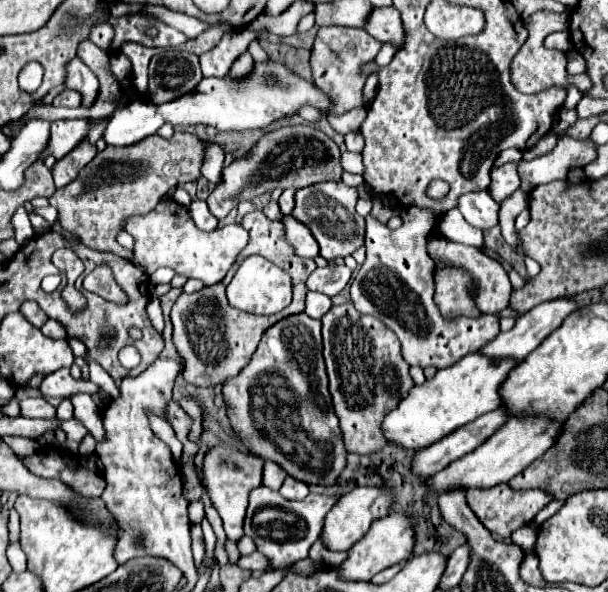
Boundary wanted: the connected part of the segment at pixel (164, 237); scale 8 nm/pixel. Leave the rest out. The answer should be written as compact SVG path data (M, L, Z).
M174 200L160 202L150 214L126 218L124 230L134 238L134 266L140 266L146 274L154 274L158 268L168 266L176 270L176 274L202 280L204 286L218 284L248 244L248 234L240 224L228 224L224 228L216 228L214 232L198 230L188 210Z

